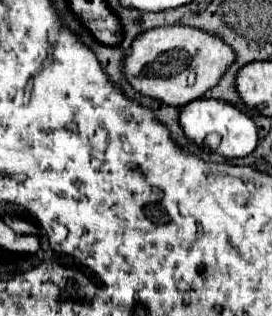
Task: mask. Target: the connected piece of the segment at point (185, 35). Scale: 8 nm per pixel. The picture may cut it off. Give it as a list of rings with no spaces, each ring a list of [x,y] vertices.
[[[170,25],[150,29],[136,37],[132,55],[124,59],[124,73],[136,91],[160,99],[166,105],[182,107],[212,89],[232,63],[234,51],[218,35],[184,25]]]

